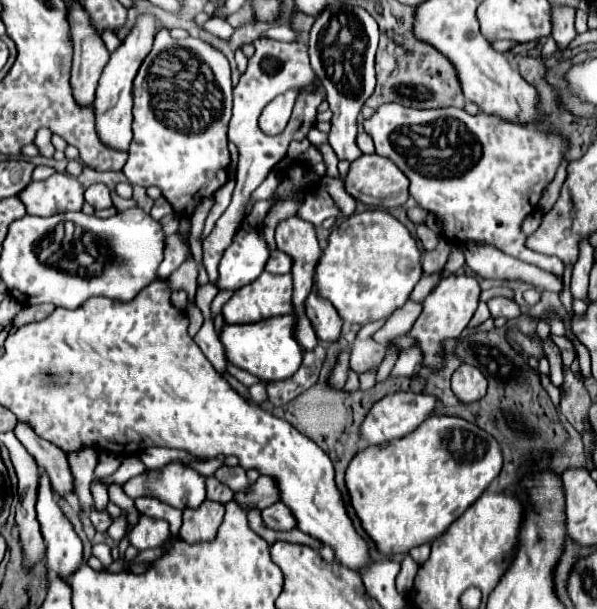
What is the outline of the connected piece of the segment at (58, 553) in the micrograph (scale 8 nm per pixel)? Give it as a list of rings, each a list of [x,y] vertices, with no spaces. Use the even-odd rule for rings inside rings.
[[[41,470],[41,480],[39,480],[39,500],[37,500],[37,520],[41,524],[41,534],[43,534],[43,540],[45,540],[45,546],[47,546],[47,568],[63,578],[63,580],[69,580],[73,576],[73,572],[81,566],[83,562],[83,544],[79,540],[79,536],[75,534],[71,522],[63,516],[63,512],[59,510],[57,506],[57,496],[51,488],[51,482],[49,482],[49,476]]]

